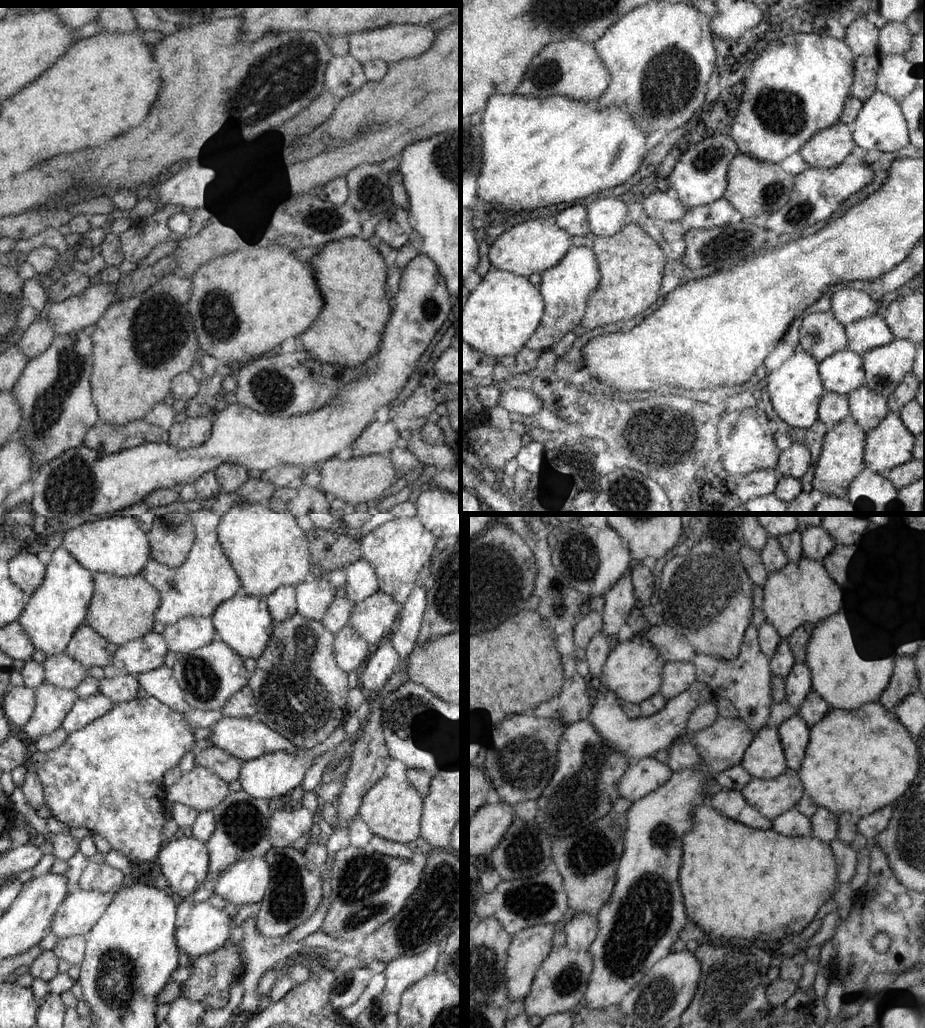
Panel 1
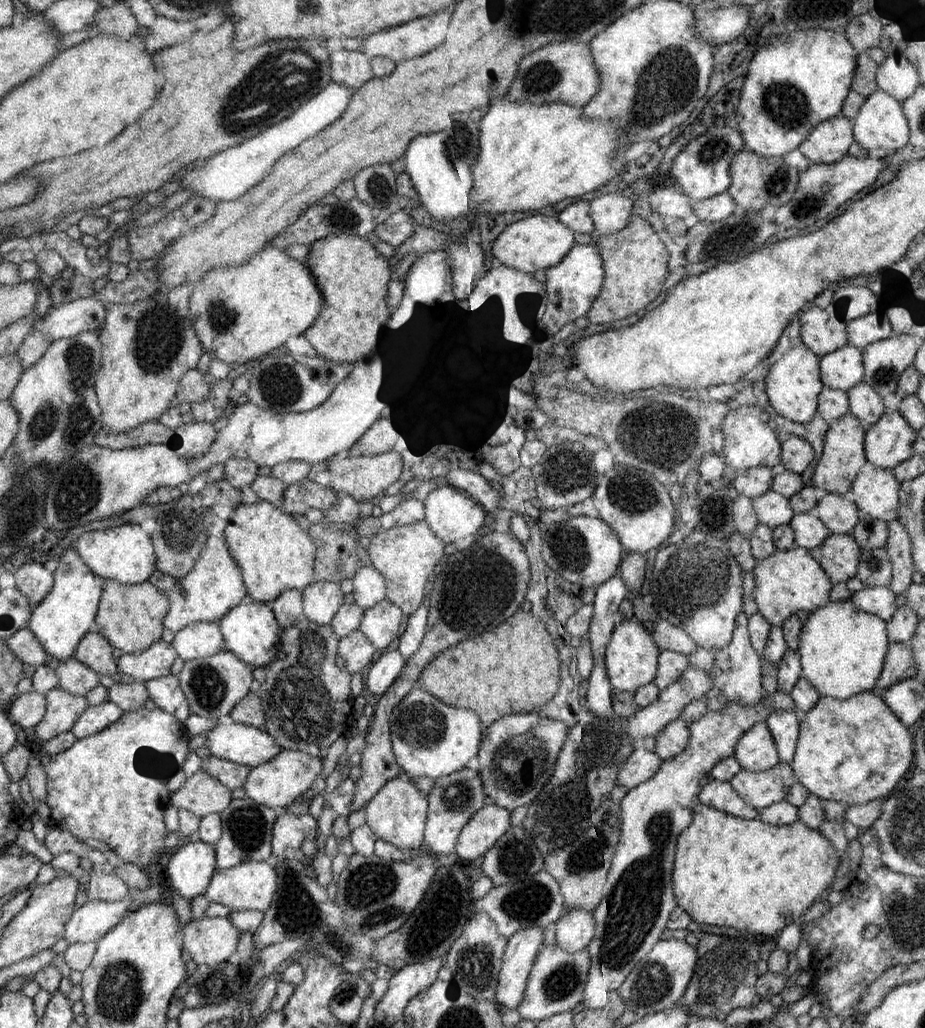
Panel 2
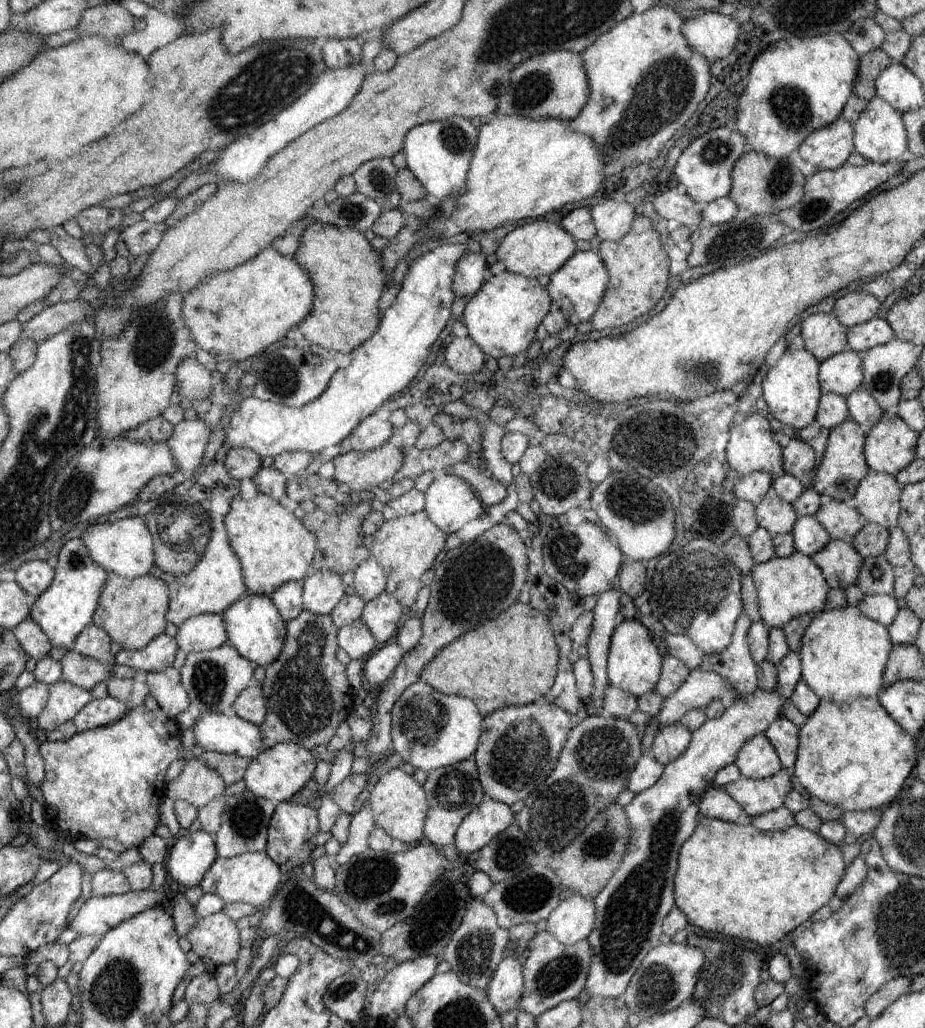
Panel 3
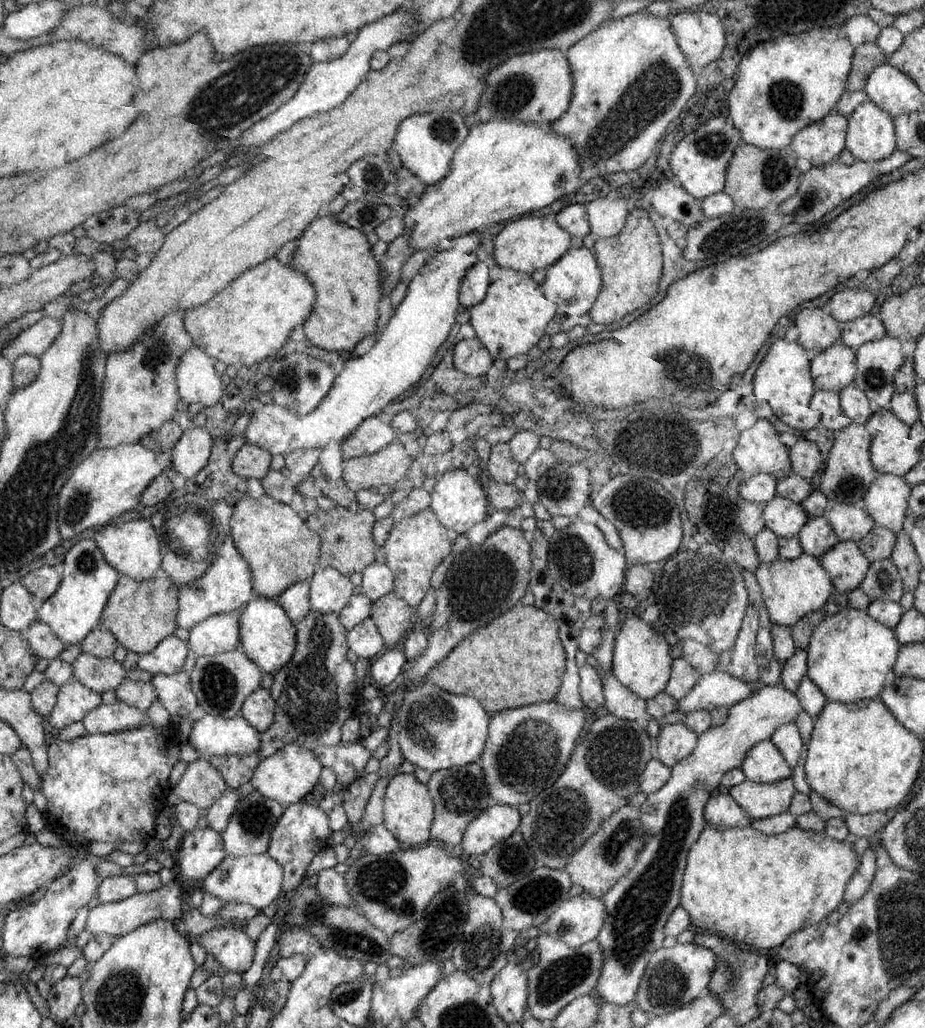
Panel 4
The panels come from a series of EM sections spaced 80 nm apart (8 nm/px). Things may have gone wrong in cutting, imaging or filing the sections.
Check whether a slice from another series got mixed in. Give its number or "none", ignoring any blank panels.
none

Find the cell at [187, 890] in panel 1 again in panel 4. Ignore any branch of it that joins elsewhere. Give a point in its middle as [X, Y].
[202, 851]

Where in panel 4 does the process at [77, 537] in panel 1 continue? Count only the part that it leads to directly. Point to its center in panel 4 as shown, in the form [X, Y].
[134, 548]

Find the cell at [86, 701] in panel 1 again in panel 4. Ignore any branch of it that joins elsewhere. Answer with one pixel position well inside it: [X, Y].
[119, 718]

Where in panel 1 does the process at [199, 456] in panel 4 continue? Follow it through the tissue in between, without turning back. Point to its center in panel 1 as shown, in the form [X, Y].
[193, 433]

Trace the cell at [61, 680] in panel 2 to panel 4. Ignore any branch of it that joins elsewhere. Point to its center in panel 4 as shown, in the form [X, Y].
[101, 675]

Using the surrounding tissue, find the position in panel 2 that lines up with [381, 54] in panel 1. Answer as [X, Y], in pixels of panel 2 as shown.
[387, 52]

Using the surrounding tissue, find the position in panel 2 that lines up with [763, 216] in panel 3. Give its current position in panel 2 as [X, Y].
[762, 210]

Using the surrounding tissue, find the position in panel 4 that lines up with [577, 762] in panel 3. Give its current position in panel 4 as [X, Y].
[584, 765]

